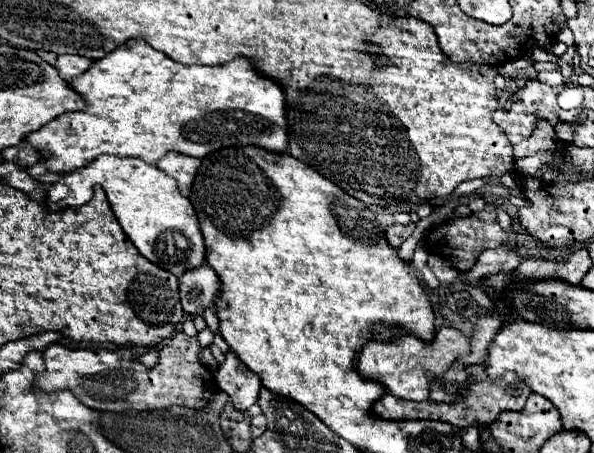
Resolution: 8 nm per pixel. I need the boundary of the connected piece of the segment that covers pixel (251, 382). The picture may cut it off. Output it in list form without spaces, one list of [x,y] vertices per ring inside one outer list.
[[[232,351],[226,353],[226,359],[214,371],[216,383],[222,391],[226,391],[238,411],[250,409],[258,401],[260,379],[252,373]]]

